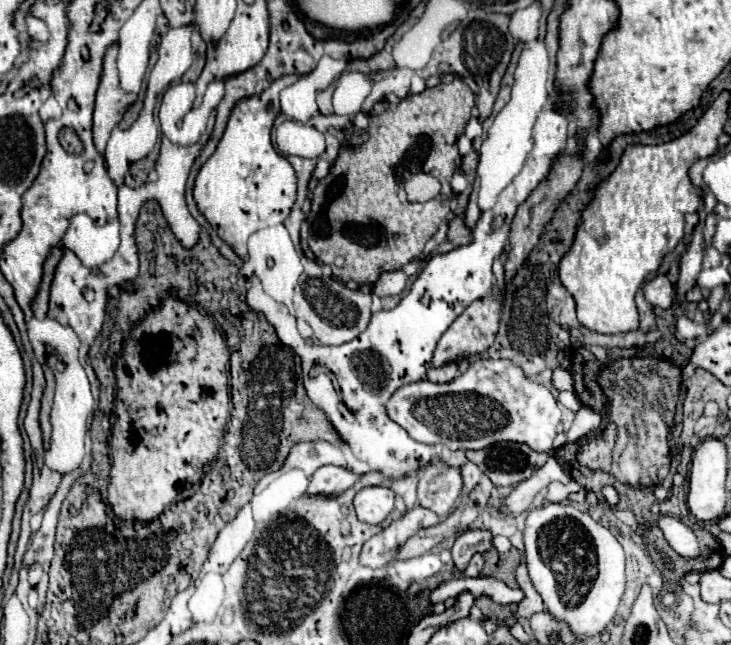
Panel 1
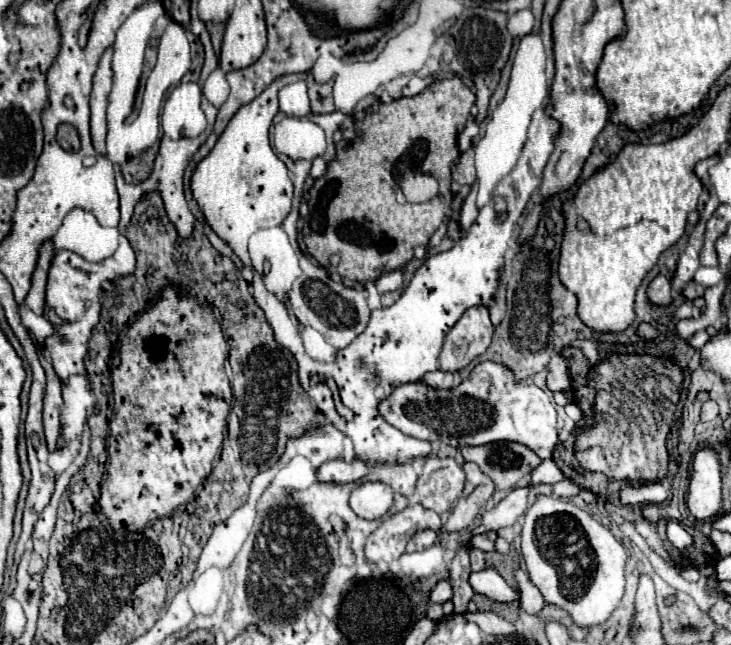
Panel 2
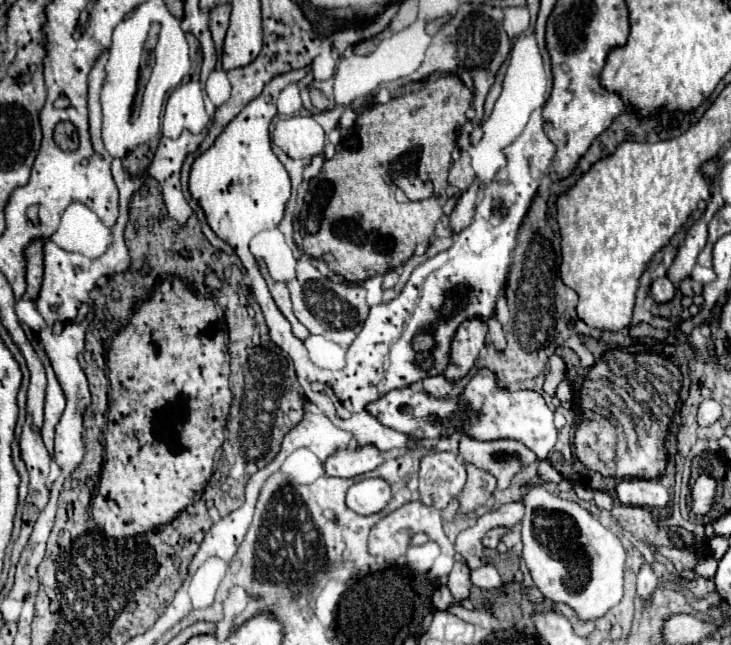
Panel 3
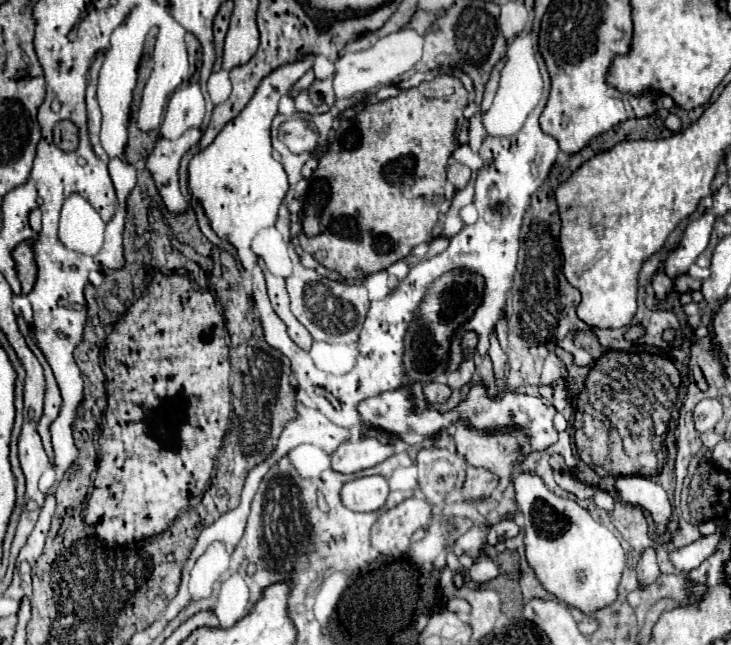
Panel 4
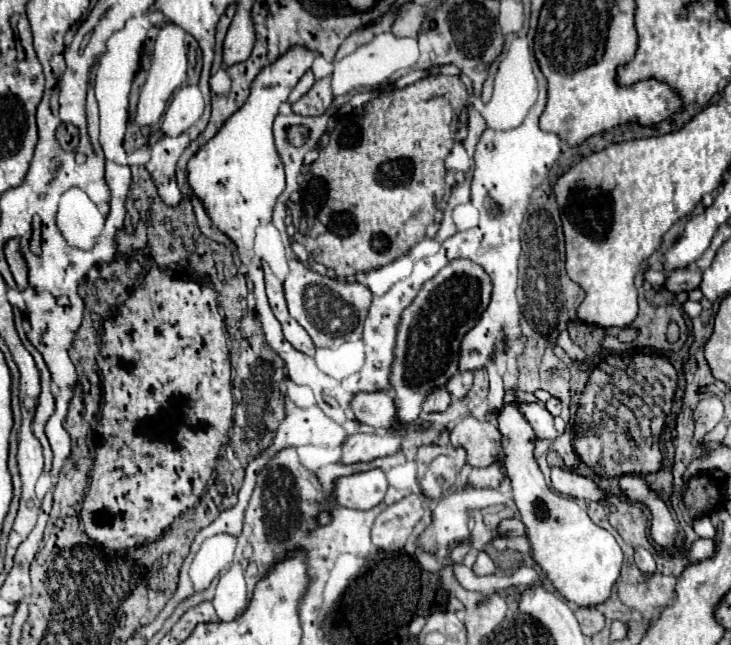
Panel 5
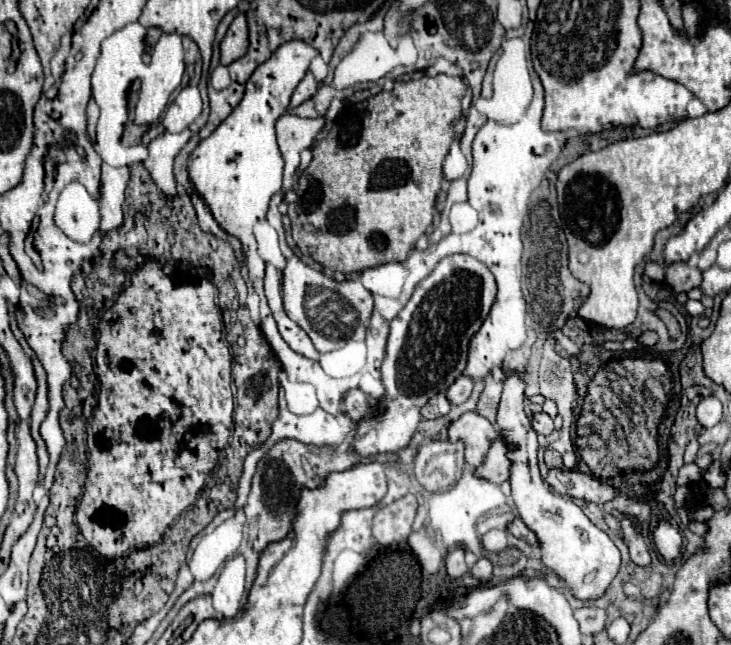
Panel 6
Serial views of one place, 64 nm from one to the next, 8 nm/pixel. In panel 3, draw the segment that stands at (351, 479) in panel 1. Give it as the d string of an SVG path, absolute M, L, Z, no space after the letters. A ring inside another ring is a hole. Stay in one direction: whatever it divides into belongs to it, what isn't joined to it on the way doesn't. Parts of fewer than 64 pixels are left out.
M374 446L340 450L324 462L324 472L326 476L336 476L336 478L356 478L380 466L382 460L384 460L382 452Z

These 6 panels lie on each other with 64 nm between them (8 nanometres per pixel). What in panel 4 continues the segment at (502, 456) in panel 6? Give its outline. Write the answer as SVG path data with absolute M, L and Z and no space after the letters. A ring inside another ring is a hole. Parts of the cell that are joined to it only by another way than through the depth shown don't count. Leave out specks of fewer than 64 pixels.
M474 466L466 468L466 482L462 488L462 498L464 502L478 502L482 498L488 498L494 488L498 486L498 476L492 474L490 470L480 470Z

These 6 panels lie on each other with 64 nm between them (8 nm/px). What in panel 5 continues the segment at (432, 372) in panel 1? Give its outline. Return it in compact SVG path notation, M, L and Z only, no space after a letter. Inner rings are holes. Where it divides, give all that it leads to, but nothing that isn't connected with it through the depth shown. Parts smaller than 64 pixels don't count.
M434 388L434 390L426 396L422 410L428 412L428 414L430 414L430 412L444 412L444 410L448 408L448 404L450 404L450 392L448 392L446 388Z

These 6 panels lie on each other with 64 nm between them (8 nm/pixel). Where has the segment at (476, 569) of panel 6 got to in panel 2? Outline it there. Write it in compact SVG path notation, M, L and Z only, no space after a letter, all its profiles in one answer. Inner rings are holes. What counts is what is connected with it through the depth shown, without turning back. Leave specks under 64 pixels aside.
M488 568L488 570L480 570L480 572L472 572L470 578L468 578L470 586L474 588L474 592L478 594L484 594L496 602L514 602L514 600L520 600L520 592L510 588L504 578Z

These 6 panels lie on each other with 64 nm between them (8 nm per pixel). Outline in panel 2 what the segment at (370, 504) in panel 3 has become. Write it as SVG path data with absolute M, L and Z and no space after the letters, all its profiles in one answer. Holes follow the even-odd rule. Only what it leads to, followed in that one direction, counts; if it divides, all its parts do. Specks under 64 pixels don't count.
M364 482L352 492L350 506L364 520L380 520L392 506L392 494L388 484Z

